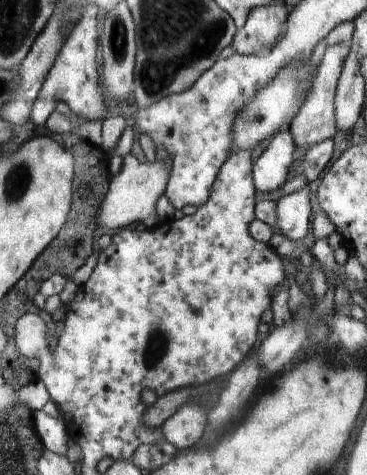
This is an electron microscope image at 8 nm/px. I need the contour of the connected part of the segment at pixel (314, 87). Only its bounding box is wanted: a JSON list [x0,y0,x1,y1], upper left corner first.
[288,42,349,178]

